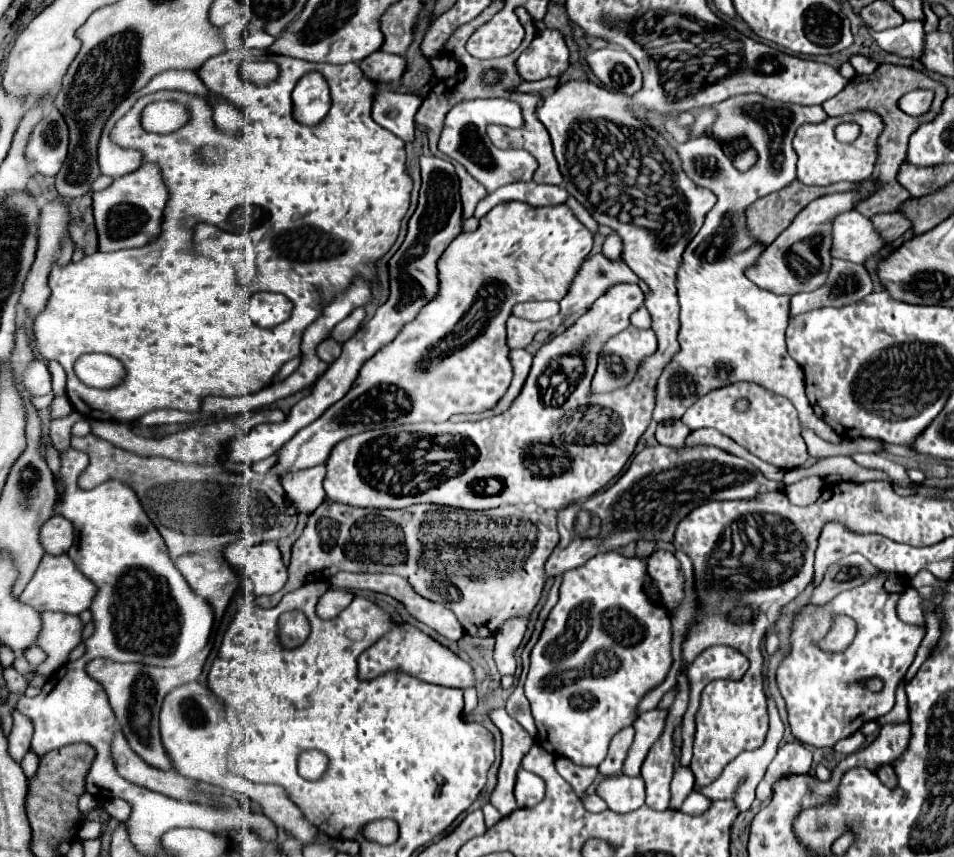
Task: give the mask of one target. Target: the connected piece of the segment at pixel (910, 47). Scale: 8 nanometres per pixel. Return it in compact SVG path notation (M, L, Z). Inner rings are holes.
M905 21L900 27L892 27L886 31L872 31L872 37L876 39L876 43L888 51L888 53L896 53L900 57L912 57L912 59L920 59L920 51L924 45L924 28L920 21Z

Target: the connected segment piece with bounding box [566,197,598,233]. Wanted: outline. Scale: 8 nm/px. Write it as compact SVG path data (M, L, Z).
M570 197L566 205L572 209L572 213L574 213L574 215L576 215L576 217L578 217L578 219L580 219L580 221L582 221L582 223L584 223L584 225L586 225L586 227L592 231L592 233L596 233L598 223L592 219L592 215L588 213L588 209L586 209L584 205L580 205L580 203L578 203L574 197Z

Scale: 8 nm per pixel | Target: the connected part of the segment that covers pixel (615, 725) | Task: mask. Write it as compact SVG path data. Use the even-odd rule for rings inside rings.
M616 551L600 553L582 567L564 573L560 599L550 611L538 643L530 653L530 667L524 695L530 701L532 717L538 727L536 743L556 757L568 757L578 765L598 767L608 755L612 737L632 725L638 717L642 697L658 687L672 667L672 625L670 615L660 603L650 603L644 595L646 561L626 557Z

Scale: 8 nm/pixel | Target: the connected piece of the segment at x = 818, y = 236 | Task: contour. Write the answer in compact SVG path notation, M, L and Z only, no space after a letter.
M868 179L862 181L856 191L846 191L846 193L832 193L824 195L820 199L814 199L808 203L792 221L792 225L778 235L774 243L768 245L764 255L758 259L756 267L748 269L748 277L752 283L758 287L764 287L776 295L796 295L802 291L812 291L814 287L824 285L828 267L830 267L830 249L832 249L832 223L834 217L852 211L856 203L868 199L872 193L876 193L882 187L880 179Z

